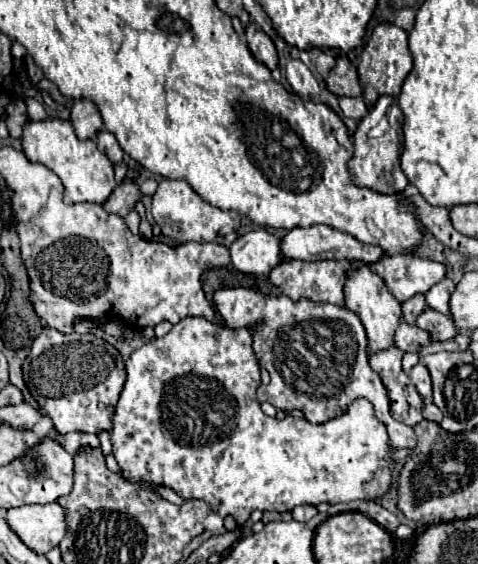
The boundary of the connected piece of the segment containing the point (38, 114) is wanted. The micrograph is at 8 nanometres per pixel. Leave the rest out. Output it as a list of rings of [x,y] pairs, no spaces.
[[[29,98],[27,100],[27,112],[29,112],[29,118],[33,122],[41,122],[41,120],[47,120],[47,112],[43,108],[41,102],[37,102],[35,98]]]

